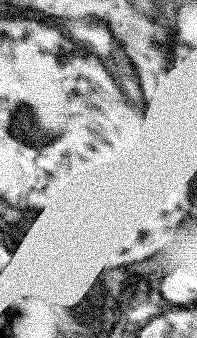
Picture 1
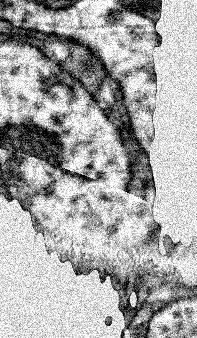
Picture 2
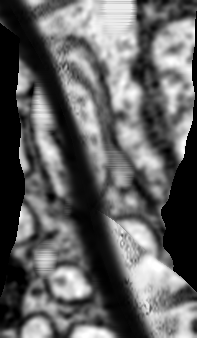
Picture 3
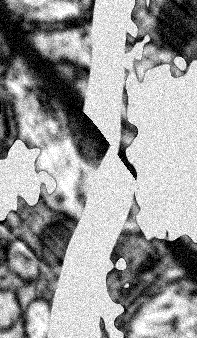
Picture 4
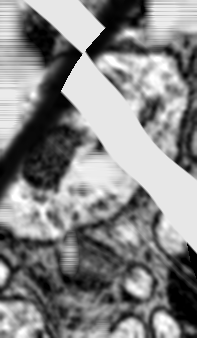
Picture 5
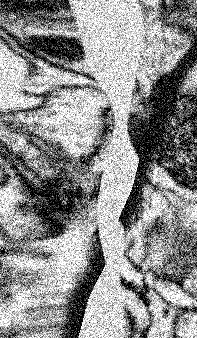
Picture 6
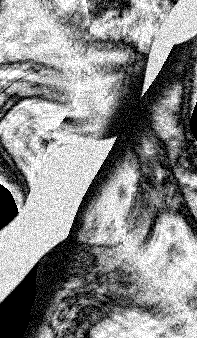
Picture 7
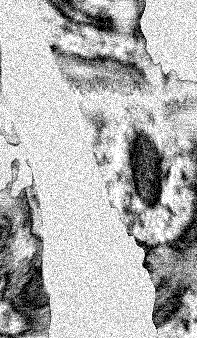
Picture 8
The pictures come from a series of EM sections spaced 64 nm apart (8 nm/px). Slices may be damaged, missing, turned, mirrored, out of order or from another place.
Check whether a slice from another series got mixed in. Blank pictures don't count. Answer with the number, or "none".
6

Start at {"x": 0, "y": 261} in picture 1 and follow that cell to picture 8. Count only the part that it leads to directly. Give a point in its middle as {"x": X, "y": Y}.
{"x": 0, "y": 316}

